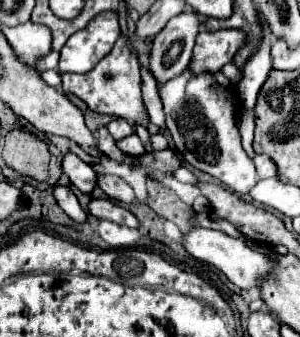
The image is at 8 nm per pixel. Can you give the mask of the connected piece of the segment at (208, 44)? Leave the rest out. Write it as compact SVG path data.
M217 30L217 32L199 32L193 58L189 62L191 74L219 72L221 66L233 60L235 52L245 44L245 34L241 30Z

